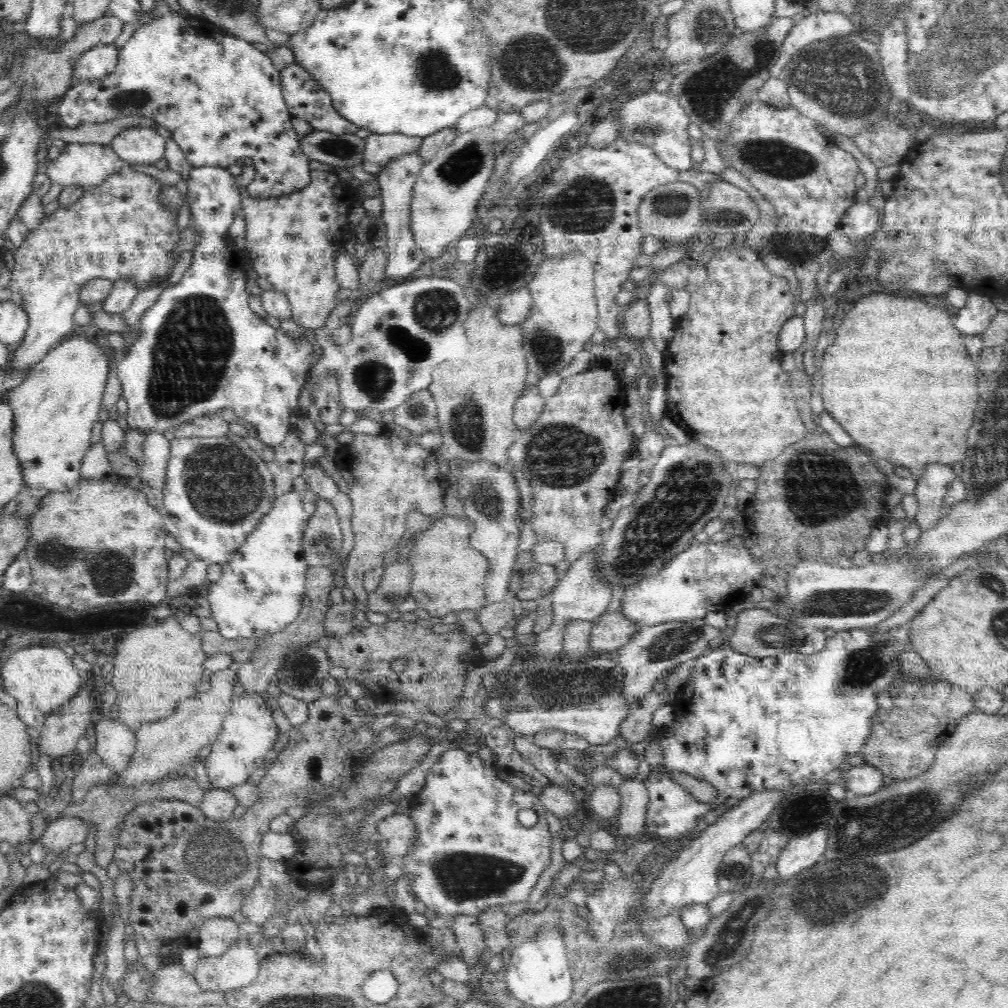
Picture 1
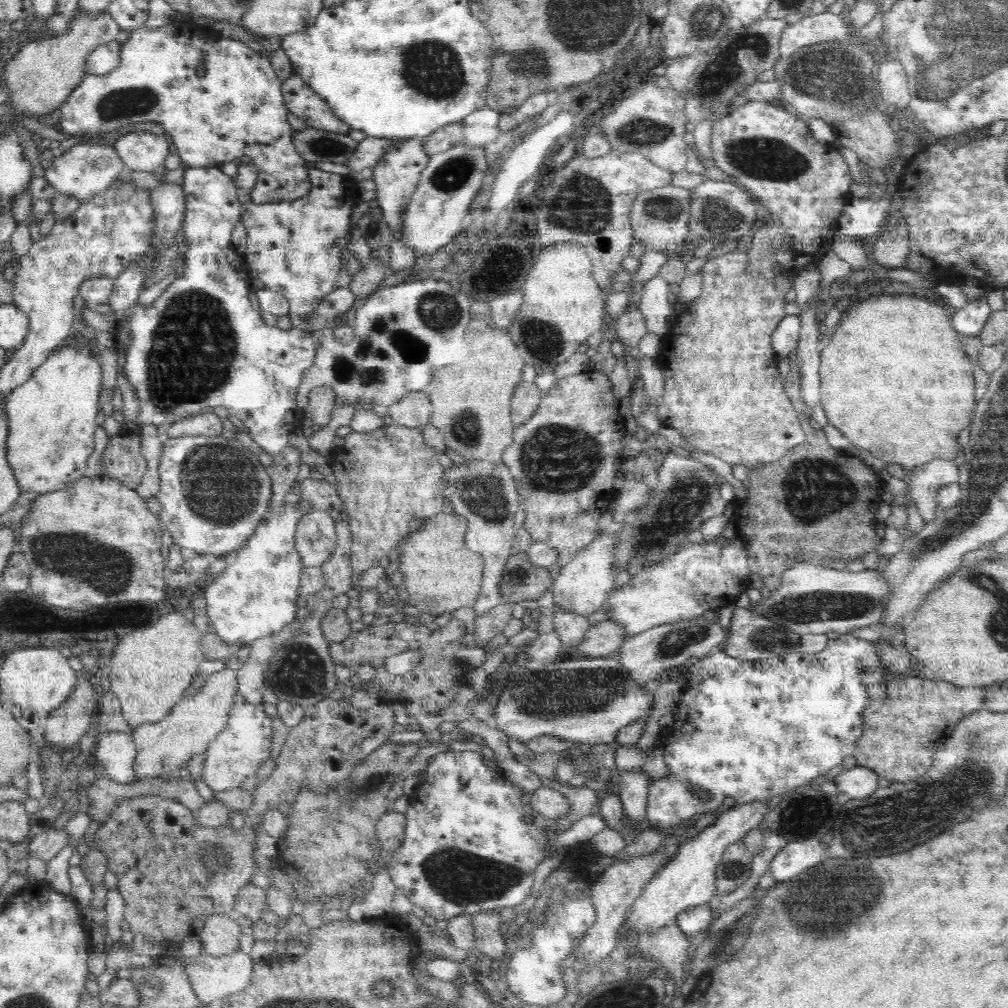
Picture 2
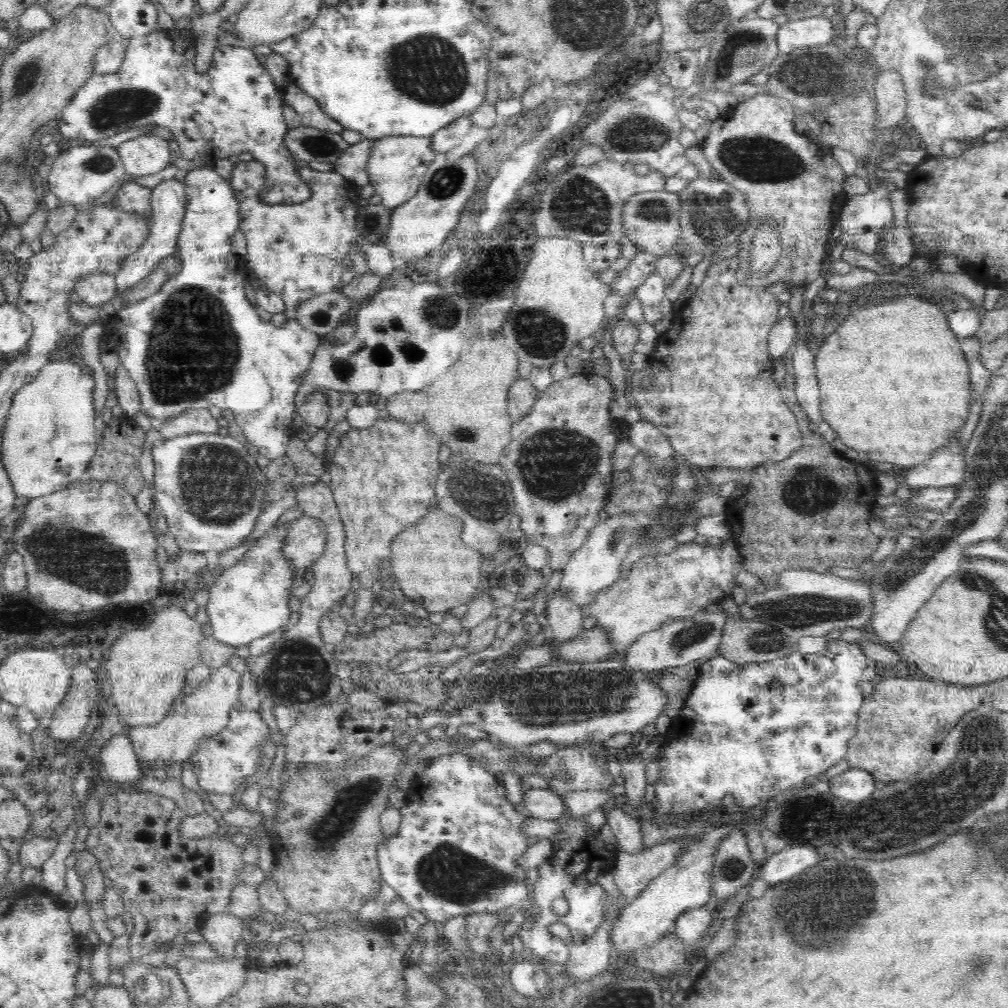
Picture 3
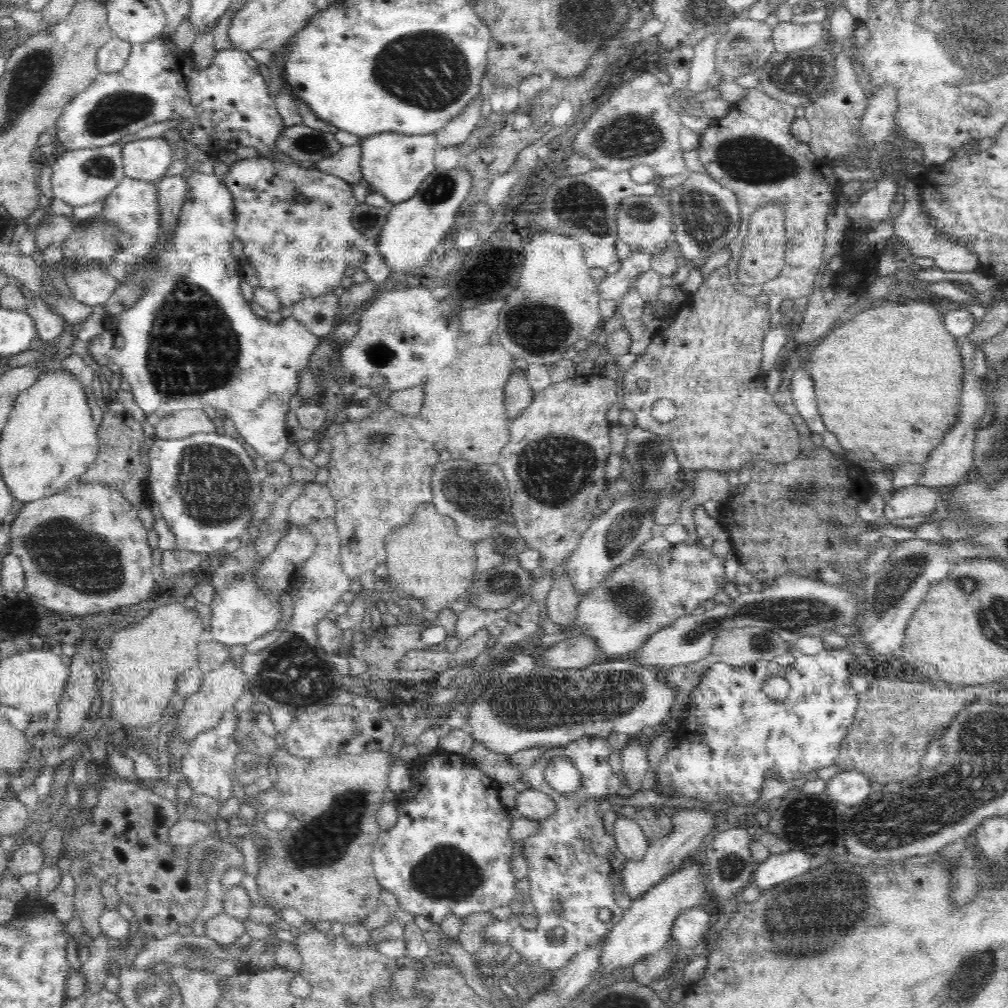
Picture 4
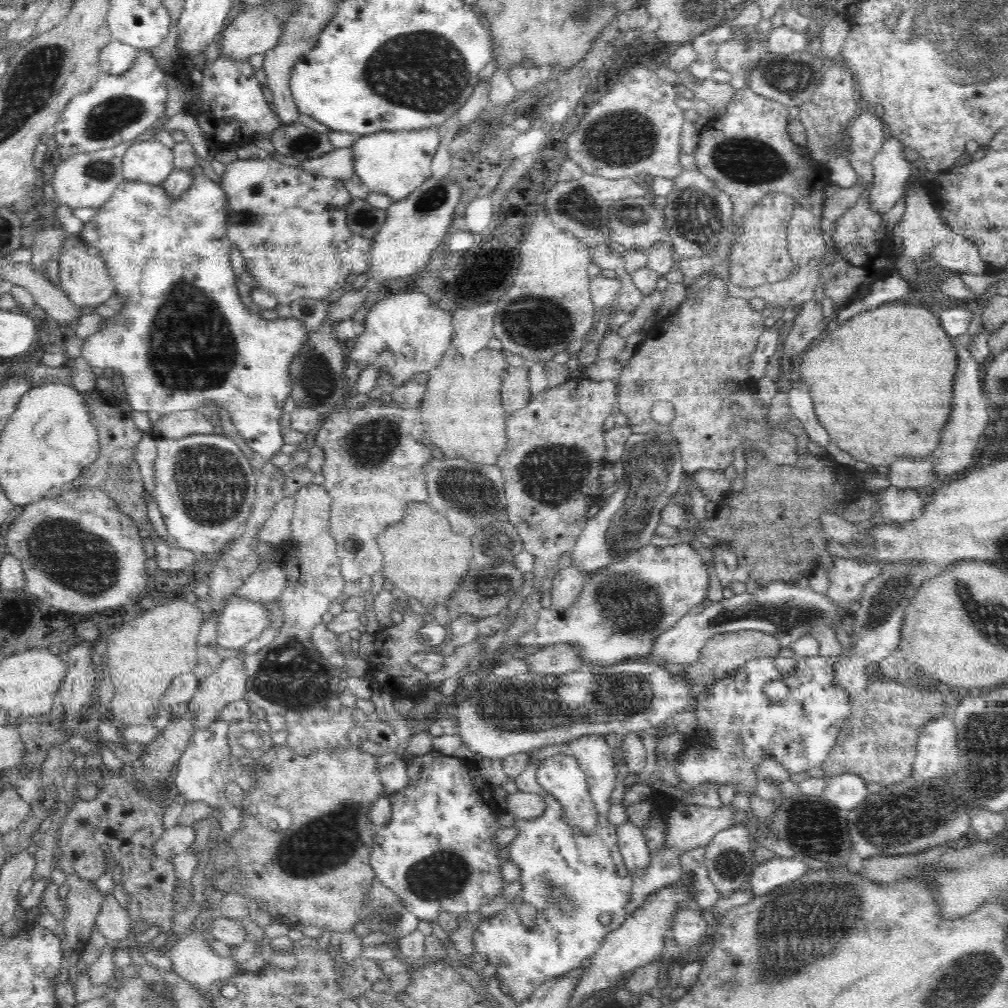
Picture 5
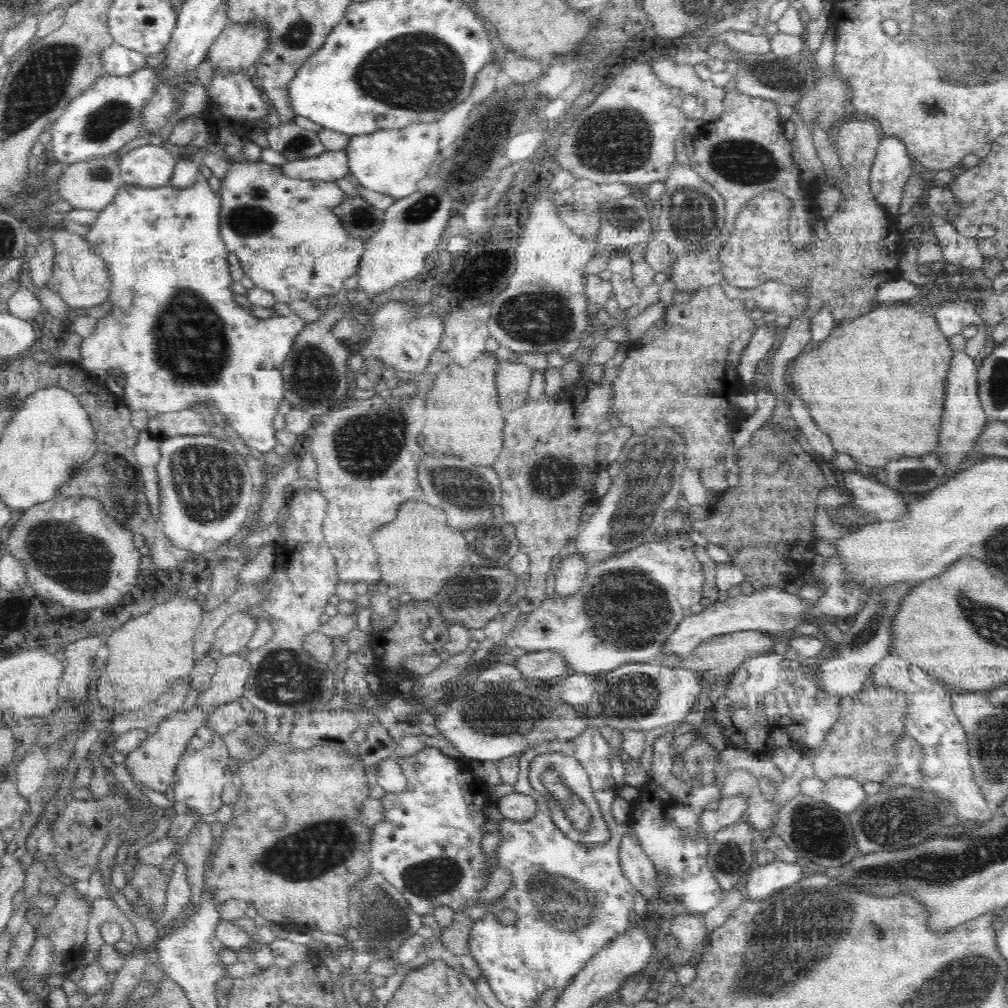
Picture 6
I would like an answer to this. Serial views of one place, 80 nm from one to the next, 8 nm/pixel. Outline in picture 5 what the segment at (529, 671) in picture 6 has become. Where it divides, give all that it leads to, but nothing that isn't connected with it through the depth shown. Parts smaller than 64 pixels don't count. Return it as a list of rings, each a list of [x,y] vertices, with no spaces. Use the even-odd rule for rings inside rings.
[[[552,644],[524,659],[529,671],[536,674],[566,674],[584,666],[579,648],[571,644]]]

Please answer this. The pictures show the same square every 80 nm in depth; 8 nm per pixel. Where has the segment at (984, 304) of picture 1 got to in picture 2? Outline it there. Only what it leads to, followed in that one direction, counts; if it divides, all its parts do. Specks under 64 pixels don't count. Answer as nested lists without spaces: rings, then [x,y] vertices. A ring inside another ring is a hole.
[[[984,296],[978,301],[970,301],[962,309],[951,316],[951,324],[961,335],[977,336],[986,326],[988,317],[992,314],[992,309],[988,306],[987,298]]]

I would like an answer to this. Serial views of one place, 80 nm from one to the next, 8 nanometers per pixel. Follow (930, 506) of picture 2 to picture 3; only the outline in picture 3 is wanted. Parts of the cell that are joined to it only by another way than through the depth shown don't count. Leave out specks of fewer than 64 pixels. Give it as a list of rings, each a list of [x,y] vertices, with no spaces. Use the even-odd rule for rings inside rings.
[[[956,436],[948,444],[937,448],[926,462],[902,471],[902,475],[913,493],[919,491],[921,488],[958,486],[964,480],[964,474],[966,474],[964,456],[965,449],[960,445],[960,441],[958,441],[958,437]]]

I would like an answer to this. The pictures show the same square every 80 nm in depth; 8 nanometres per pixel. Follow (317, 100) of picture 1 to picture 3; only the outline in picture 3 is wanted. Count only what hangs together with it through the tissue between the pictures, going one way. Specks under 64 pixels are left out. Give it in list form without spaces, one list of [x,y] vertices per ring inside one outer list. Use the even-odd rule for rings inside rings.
[[[290,82],[282,91],[283,101],[290,105],[300,115],[304,127],[312,127],[318,130],[326,130],[340,134],[345,128],[324,114],[318,103],[297,87],[297,84]]]

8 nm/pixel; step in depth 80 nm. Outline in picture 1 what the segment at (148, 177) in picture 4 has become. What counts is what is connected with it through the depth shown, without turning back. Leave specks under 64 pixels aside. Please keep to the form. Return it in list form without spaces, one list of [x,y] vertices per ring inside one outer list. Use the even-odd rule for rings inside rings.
[[[134,126],[122,130],[110,147],[128,164],[148,164],[152,166],[165,156],[166,140],[149,126]]]

